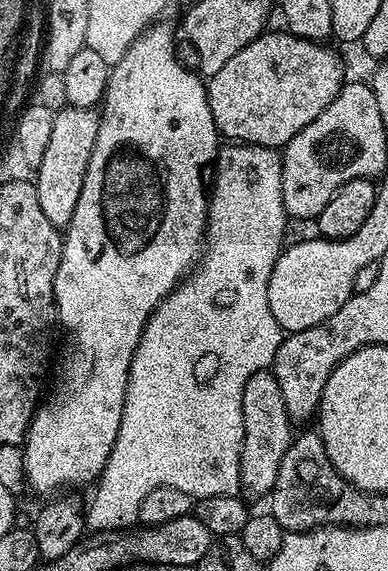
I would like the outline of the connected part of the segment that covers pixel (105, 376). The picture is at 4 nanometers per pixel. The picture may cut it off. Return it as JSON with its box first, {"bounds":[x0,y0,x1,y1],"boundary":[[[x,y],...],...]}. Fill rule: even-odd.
{"bounds":[22,24,218,495],"boundary":[[[149,24],[143,33],[138,34],[132,40],[128,50],[122,55],[122,59],[118,59],[118,63],[111,66],[102,108],[99,110],[98,139],[94,139],[90,167],[86,171],[86,179],[82,183],[82,193],[78,195],[78,205],[74,207],[74,215],[62,233],[60,262],[54,279],[54,295],[56,296],[56,315],[59,324],[61,326],[64,324],[68,328],[69,335],[72,336],[72,350],[69,351],[68,358],[65,359],[64,366],[60,369],[60,378],[56,381],[56,390],[53,391],[52,398],[48,402],[45,400],[32,414],[32,422],[28,425],[28,436],[22,442],[26,485],[28,489],[32,488],[36,493],[52,495],[57,491],[67,490],[64,489],[67,485],[89,484],[88,486],[91,486],[99,478],[116,442],[124,410],[124,396],[128,386],[128,367],[132,362],[132,353],[136,350],[136,344],[140,341],[144,324],[152,316],[156,306],[176,288],[181,278],[193,268],[206,237],[208,197],[206,196],[206,181],[204,185],[203,179],[200,178],[200,156],[203,155],[204,149],[214,148],[213,150],[215,150],[217,148],[218,130],[214,123],[214,115],[210,111],[208,90],[201,74],[196,71],[191,73],[186,66],[180,65],[179,59],[176,58],[176,45],[172,42],[172,29],[168,25],[160,24]]]}

